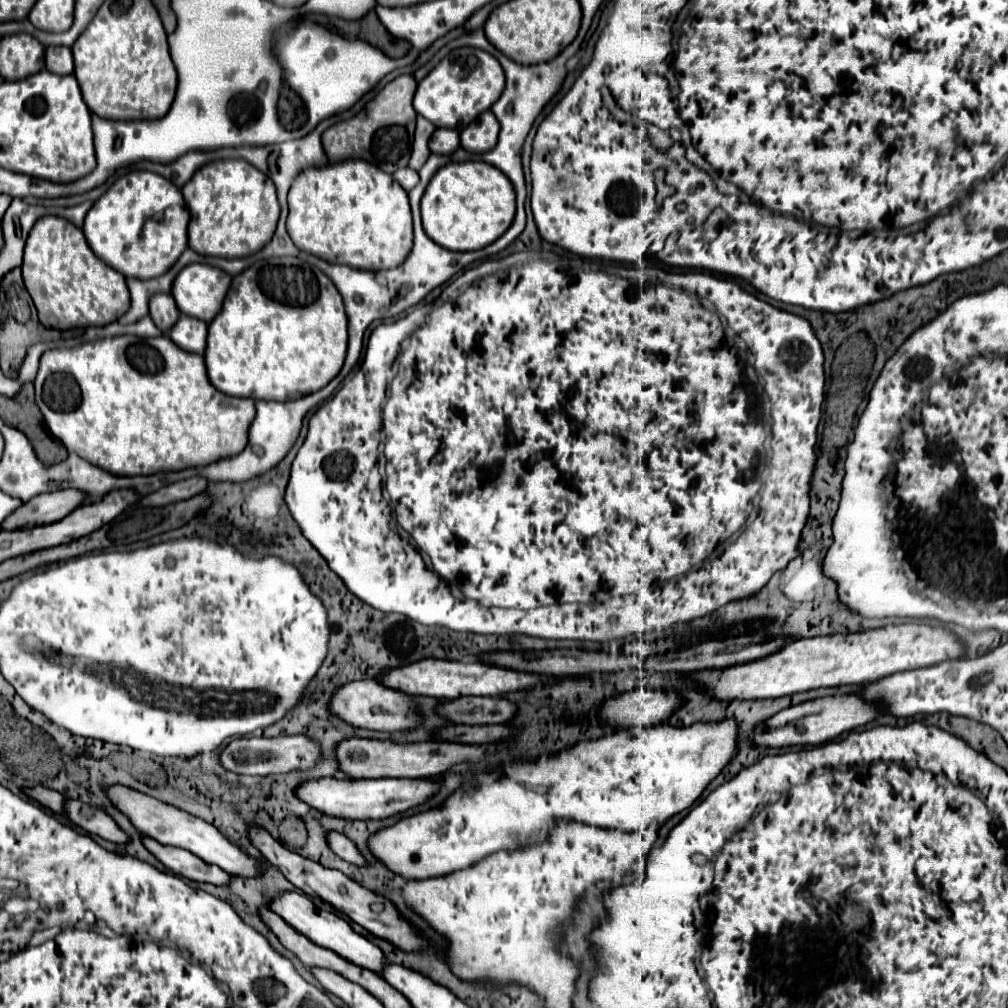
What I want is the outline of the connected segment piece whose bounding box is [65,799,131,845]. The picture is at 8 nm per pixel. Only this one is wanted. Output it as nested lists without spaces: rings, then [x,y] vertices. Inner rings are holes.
[[[67,799],[65,805],[69,805],[69,819],[81,829],[85,829],[87,833],[99,835],[117,845],[129,843],[131,837],[125,831],[121,831],[121,827],[105,811],[89,807],[81,801],[71,801],[71,799]]]

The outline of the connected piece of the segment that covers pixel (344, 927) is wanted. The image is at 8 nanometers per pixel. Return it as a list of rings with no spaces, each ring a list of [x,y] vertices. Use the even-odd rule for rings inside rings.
[[[285,893],[283,897],[273,899],[269,907],[273,911],[277,911],[291,927],[295,927],[299,933],[303,933],[305,937],[309,937],[315,945],[325,947],[325,949],[331,949],[333,953],[341,955],[343,959],[347,959],[347,961],[351,961],[351,963],[355,963],[359,967],[365,967],[365,969],[369,969],[369,971],[373,971],[377,975],[381,975],[383,969],[387,967],[387,959],[385,959],[383,951],[375,943],[371,943],[363,935],[355,933],[349,923],[341,921],[339,915],[335,915],[331,911],[319,909],[313,901],[309,901],[309,897],[299,895],[299,893]]]

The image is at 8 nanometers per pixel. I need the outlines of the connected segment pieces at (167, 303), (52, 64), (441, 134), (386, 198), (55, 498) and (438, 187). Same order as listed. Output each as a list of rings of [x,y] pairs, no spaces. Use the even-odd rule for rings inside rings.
[[[155,293],[151,299],[149,299],[149,315],[153,319],[153,323],[163,331],[167,333],[177,317],[179,317],[179,309],[173,301],[173,297],[169,293]]]
[[[47,47],[45,67],[51,73],[57,73],[57,75],[73,73],[73,53],[71,53],[71,49],[69,47]]]
[[[435,129],[429,149],[439,155],[451,155],[459,147],[459,131],[457,129]]]
[[[347,159],[325,167],[307,167],[293,179],[289,189],[287,233],[301,251],[325,261],[359,269],[393,269],[405,261],[413,245],[409,197],[407,191],[397,185],[393,175],[363,159]]]
[[[59,489],[51,493],[41,493],[31,501],[23,503],[21,509],[13,511],[9,521],[5,521],[5,531],[15,531],[23,527],[37,527],[57,523],[85,501],[85,493],[79,489]]]
[[[483,161],[447,163],[433,175],[429,189],[425,189],[425,195],[421,199],[421,217],[423,217],[425,233],[437,245],[443,245],[445,249],[451,251],[477,251],[497,241],[497,237],[501,237],[501,233],[509,229],[515,217],[515,189],[511,181],[497,167],[485,165]]]

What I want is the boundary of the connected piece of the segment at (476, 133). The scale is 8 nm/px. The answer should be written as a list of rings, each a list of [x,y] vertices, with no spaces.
[[[485,111],[461,131],[461,147],[471,153],[485,153],[497,145],[497,133],[497,119],[491,111]]]

